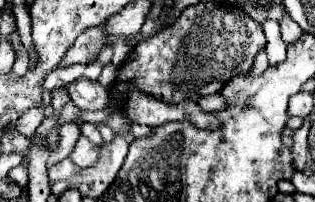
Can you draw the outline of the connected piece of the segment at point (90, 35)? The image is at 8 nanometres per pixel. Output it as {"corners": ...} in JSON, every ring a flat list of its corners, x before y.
{"corners":[[105,24,87,28,79,38,73,42,73,46,65,52,59,66,71,66,71,64,89,64,99,58,101,48,105,46]]}

